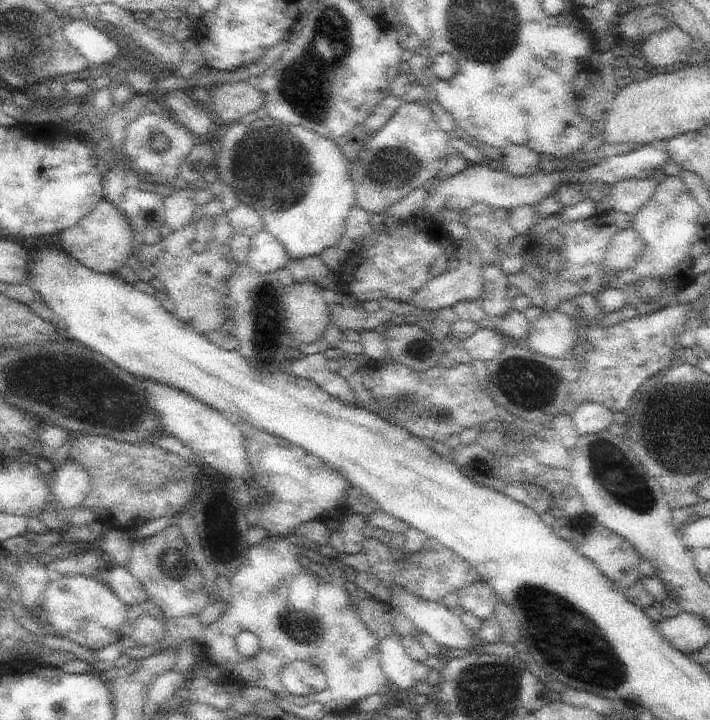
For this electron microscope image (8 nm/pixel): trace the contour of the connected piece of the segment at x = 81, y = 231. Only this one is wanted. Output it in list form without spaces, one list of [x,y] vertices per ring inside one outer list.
[[[106,198],[100,201],[86,218],[67,228],[61,237],[61,249],[71,254],[78,262],[99,273],[113,275],[120,275],[120,268],[135,254],[134,246],[139,240],[122,210]]]

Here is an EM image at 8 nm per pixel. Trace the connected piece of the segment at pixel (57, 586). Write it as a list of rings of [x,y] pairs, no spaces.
[[[51,574],[49,585],[45,592],[41,612],[36,615],[34,612],[26,611],[32,620],[42,615],[64,638],[73,640],[77,644],[84,646],[95,652],[102,650],[105,646],[116,642],[121,636],[121,626],[127,621],[129,605],[118,598],[104,583],[103,578],[92,578],[84,575]]]

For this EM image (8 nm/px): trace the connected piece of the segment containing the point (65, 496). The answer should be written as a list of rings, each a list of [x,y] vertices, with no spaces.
[[[68,458],[55,467],[55,480],[51,486],[54,498],[60,501],[64,512],[83,504],[90,494],[93,478],[79,462]]]

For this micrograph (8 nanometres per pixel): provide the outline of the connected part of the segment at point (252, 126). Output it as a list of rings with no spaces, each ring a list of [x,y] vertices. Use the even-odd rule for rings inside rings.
[[[270,116],[263,119],[257,118],[251,123],[237,122],[221,128],[220,132],[217,143],[218,156],[216,158],[216,168],[219,172],[220,184],[231,186],[241,203],[250,205],[262,215],[265,222],[265,230],[273,234],[284,245],[290,259],[298,260],[308,257],[318,257],[327,248],[336,247],[338,240],[345,234],[348,215],[354,206],[357,205],[356,189],[349,171],[350,162],[342,154],[336,141],[324,138],[321,134],[300,125],[284,124]]]

